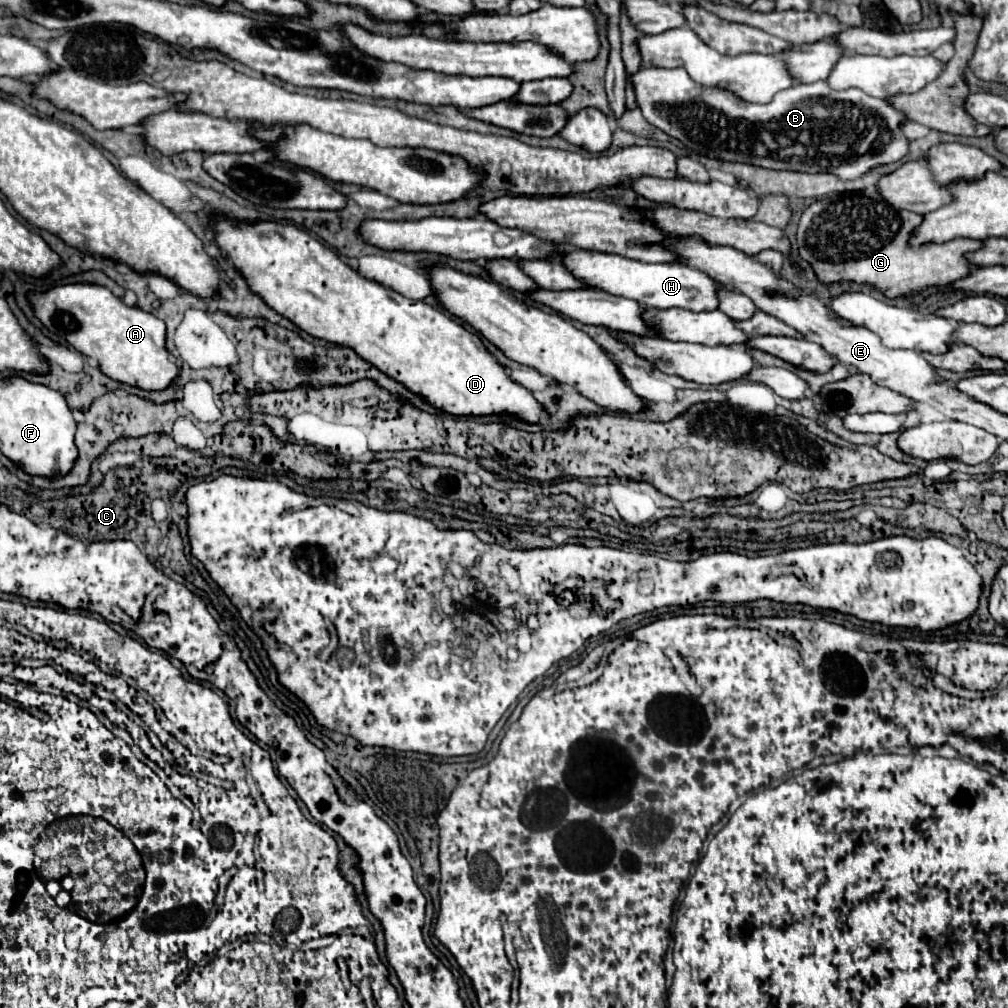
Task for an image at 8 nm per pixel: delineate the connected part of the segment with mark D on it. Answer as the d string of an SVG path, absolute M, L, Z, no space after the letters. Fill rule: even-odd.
M217 220L215 226L215 240L219 244L219 248L229 256L229 260L233 262L235 268L239 268L243 274L245 274L245 280L249 284L249 288L259 294L273 310L277 310L279 314L283 314L285 318L289 318L293 324L297 324L301 330L305 330L307 334L315 336L315 338L321 338L321 340L327 340L327 342L333 342L333 344L339 344L339 346L349 346L351 350L355 350L359 356L363 356L363 360L367 360L369 364L375 364L375 368L379 368L381 372L385 372L387 376L391 376L395 382L403 384L407 390L415 392L417 396L421 396L427 404L431 404L433 408L437 410L443 410L447 414L453 414L453 416L501 416L501 414L509 414L509 416L517 416L519 420L527 422L527 424L539 424L541 418L549 418L549 412L541 406L541 402L533 396L531 390L527 390L525 386L521 386L519 382L511 380L505 372L505 368L499 364L499 360L485 348L483 340L479 338L479 334L475 332L469 332L465 330L459 322L455 322L453 318L449 318L443 310L439 308L433 308L421 300L411 300L411 298L405 298L403 294L399 292L391 292L391 288L379 284L379 282L373 282L373 280L367 280L363 278L359 272L351 270L347 264L343 264L335 252L331 248L327 248L325 244L321 244L319 240L315 240L313 236L309 236L307 232L299 230L297 226L293 224L285 224L285 222L255 222L255 224L239 224L239 222L233 222L233 220Z

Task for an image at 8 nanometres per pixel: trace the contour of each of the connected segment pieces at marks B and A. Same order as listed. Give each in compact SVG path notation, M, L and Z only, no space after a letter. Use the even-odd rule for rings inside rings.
M641 68L639 72L631 74L631 84L633 84L633 92L635 92L635 98L637 98L637 106L641 108L645 120L657 128L661 128L663 132L667 132L669 136L677 138L679 142L683 142L691 152L697 152L697 154L703 154L703 156L709 156L709 158L721 158L721 160L731 160L731 162L745 162L745 164L753 164L753 166L763 166L763 168L773 168L773 170L799 170L799 172L831 172L831 174L837 174L839 178L843 180L853 180L853 178L859 178L863 176L869 168L873 168L875 164L889 164L889 162L895 162L895 160L901 160L905 154L907 154L907 144L909 140L901 134L901 122L905 120L901 112L897 112L889 102L885 100L879 100L879 98L873 98L873 96L867 96L865 92L859 92L857 88L849 88L849 90L833 90L829 88L829 84L825 80L819 80L819 82L813 82L813 84L795 84L783 92L777 92L773 96L771 102L767 104L751 104L751 102L745 102L745 100L739 100L735 98L731 92L727 90L721 90L721 88L715 88L715 86L701 86L697 82L693 82L689 78L689 74L683 70L683 68L673 68L673 70L665 70L665 68Z
M95 284L55 286L45 294L29 294L35 316L47 330L67 340L87 358L95 358L103 374L141 390L163 390L179 378L179 366L165 348L165 322L151 312L131 308L107 288Z

